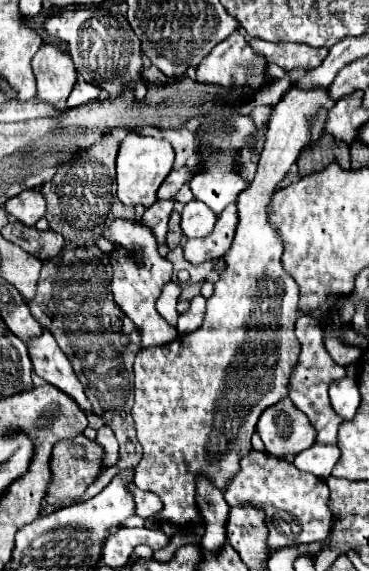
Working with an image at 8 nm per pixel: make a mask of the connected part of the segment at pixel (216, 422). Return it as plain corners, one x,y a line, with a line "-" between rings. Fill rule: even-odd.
291,81
291,89
283,95
283,99
273,105
273,111
271,111
271,117
269,117
269,127
267,127
267,133
265,133
265,145
263,145
263,151
259,155
259,165
257,165
257,173
255,173
255,179
251,181
251,185
239,195
237,199
237,215
239,215
239,223
237,223
237,229
235,229
235,239
233,239
233,245
231,249
223,255
223,261
225,261
225,269
219,273
219,281
215,283
215,291
213,295
207,299
207,313
205,313
205,319
203,319
203,325
195,331
195,333
189,333
189,335
179,335
181,339
175,339
167,345
161,345
161,347
147,347
143,351
137,353
135,357
135,405
131,409
131,415
133,415
133,421
135,421
135,431
137,431
137,439
139,443
143,445
143,459
141,463
135,467
135,485
143,491
151,491
155,495
161,497
163,501
163,511
157,515
157,521
171,521
173,525
179,525
179,527
187,527
187,525
193,525
197,523
197,517
199,517
199,507
195,503
195,479
199,473
207,475
211,479
211,483
215,483
221,491
223,487
227,485
227,481
231,481
231,475
235,475
235,471
239,471
239,459
243,455
247,455
247,449
251,449
251,435
255,431
255,425
257,425
257,419
261,417
261,413
271,407
273,403
277,403
279,399
287,397
287,375
291,375
291,367
295,367
295,359
299,357
299,341
293,333
293,327
295,327
295,319
297,319
297,311
299,311
299,287
297,283
293,281
291,275
287,275
287,271
283,269
281,265
281,255
283,255
283,241
275,229
275,225
271,223
269,219
269,205
271,205
271,199
275,195
275,187
285,179
285,175
291,171
291,167
295,165
299,153
309,145
311,141
311,119
317,115
319,109
329,109
333,107
335,101
329,97
329,91
323,89
323,87
315,87
315,89
299,89
295,85
295,81
-
251,329
283,329
283,339
279,341
273,341
273,343
253,343
247,339
247,331

